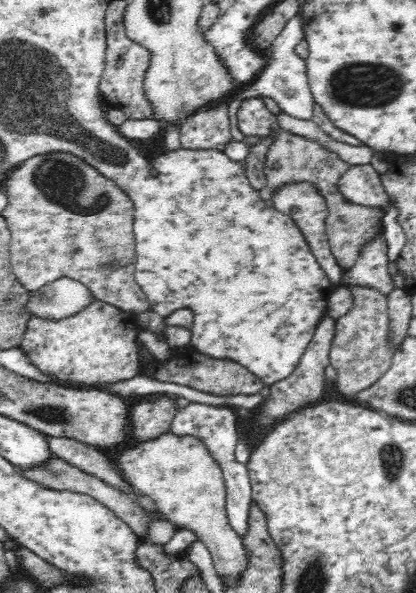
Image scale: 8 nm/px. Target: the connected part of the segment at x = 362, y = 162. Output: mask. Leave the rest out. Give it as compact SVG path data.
M288 114L276 116L276 118L278 118L278 124L282 126L284 132L292 132L296 136L304 136L308 140L322 144L332 154L342 158L342 162L346 162L348 166L366 166L372 162L372 156L374 156L372 148L368 148L368 146L358 148L358 146L338 142L332 136L328 136L328 132L324 132L314 120L300 120L300 118L292 118Z

